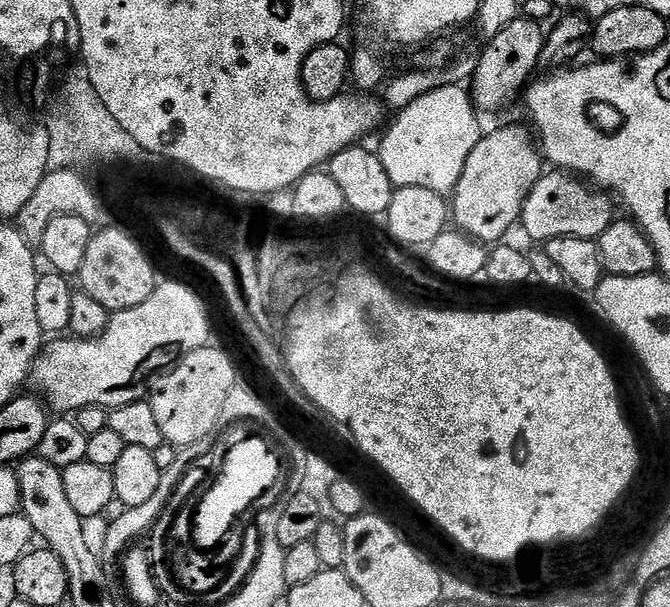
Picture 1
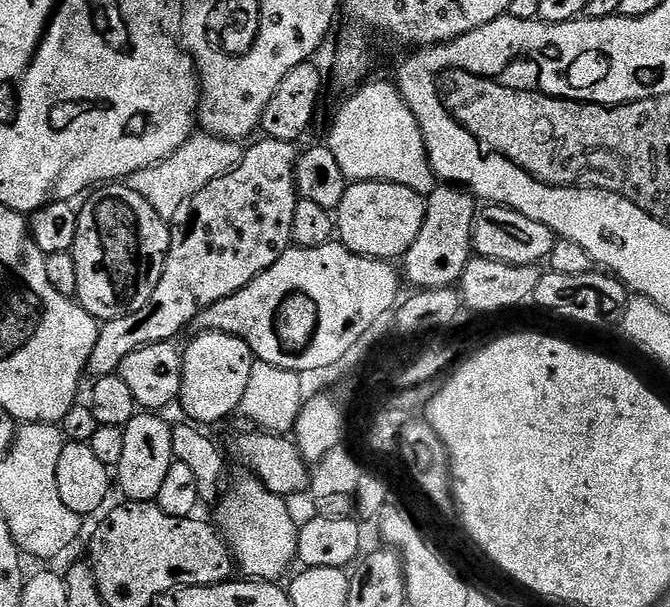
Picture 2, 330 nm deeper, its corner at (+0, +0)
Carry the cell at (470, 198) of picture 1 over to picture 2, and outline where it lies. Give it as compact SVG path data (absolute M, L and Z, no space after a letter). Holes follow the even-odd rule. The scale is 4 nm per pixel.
M438 186L427 197L422 230L402 257L402 276L416 290L451 288L473 259L472 227L478 211L477 197L459 186Z

